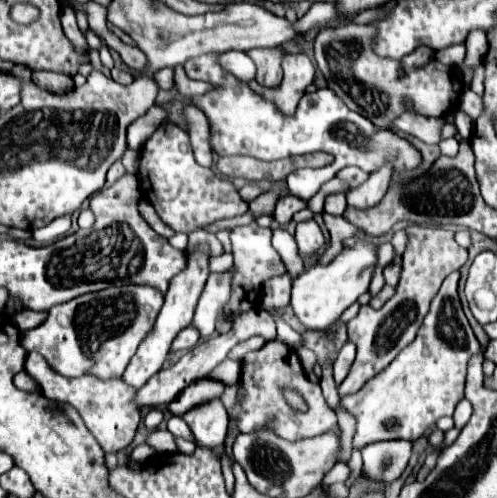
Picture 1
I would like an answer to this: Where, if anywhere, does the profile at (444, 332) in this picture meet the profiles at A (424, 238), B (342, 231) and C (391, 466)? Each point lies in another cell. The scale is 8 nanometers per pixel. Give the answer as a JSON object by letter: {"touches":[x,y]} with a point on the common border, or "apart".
{"A":{"touches":[409,342]},"B":"apart","C":{"touches":[387,440]}}

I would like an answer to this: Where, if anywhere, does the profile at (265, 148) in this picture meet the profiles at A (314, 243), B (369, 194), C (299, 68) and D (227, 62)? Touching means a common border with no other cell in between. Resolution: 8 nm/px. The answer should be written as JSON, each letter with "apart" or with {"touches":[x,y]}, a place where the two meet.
{"A":"apart","B":{"touches":[382,167]},"C":{"touches":[278,109]},"D":{"touches":[229,72]}}

